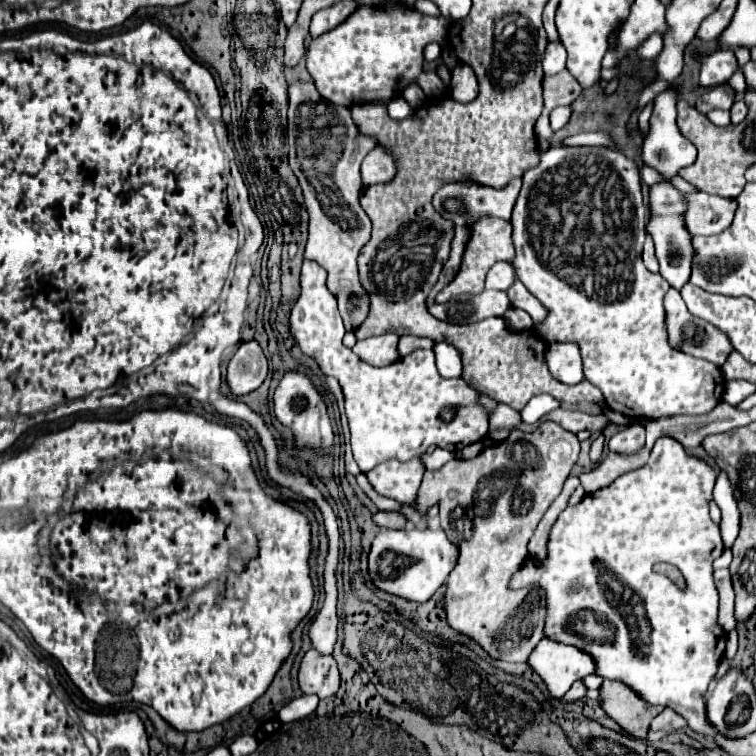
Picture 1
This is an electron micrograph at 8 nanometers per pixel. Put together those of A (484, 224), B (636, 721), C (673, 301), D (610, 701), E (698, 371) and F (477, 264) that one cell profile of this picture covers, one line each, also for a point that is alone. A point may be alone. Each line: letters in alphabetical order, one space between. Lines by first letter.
A F
B D
C
E

